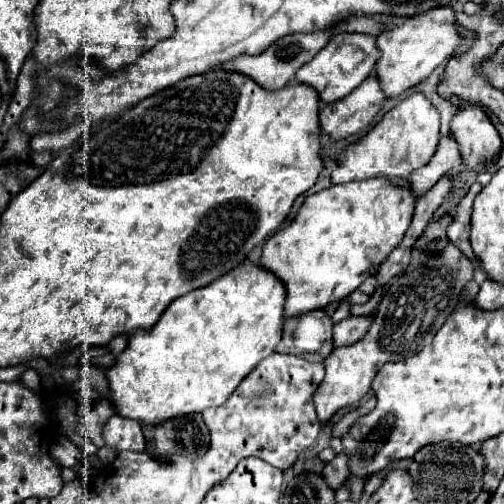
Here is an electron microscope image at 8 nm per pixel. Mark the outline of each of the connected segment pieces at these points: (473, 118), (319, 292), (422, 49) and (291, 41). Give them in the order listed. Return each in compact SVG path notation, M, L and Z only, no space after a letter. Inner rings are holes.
M480 105L462 107L450 123L450 133L460 147L464 163L490 163L500 155L502 139Z
M364 179L350 181L342 185L332 185L330 189L318 191L306 197L294 223L276 231L262 249L260 267L266 267L276 275L286 289L286 319L300 317L314 309L324 309L328 303L346 299L360 283L372 277L380 263L390 255L390 251L402 241L406 227L410 225L414 213L414 195L410 187L394 187L388 179Z
M438 7L418 17L410 17L404 21L404 25L382 31L376 37L376 45L380 55L376 59L372 75L376 75L380 81L386 99L402 95L406 89L424 81L440 63L448 61L460 45L454 11L450 7Z
M312 31L312 33L290 33L284 35L282 39L274 41L266 51L262 51L260 55L240 55L236 59L230 59L214 69L222 69L222 71L236 71L242 73L250 79L254 79L260 87L268 89L268 91L276 91L284 85L288 85L294 79L294 73L306 65L330 39L330 31Z

